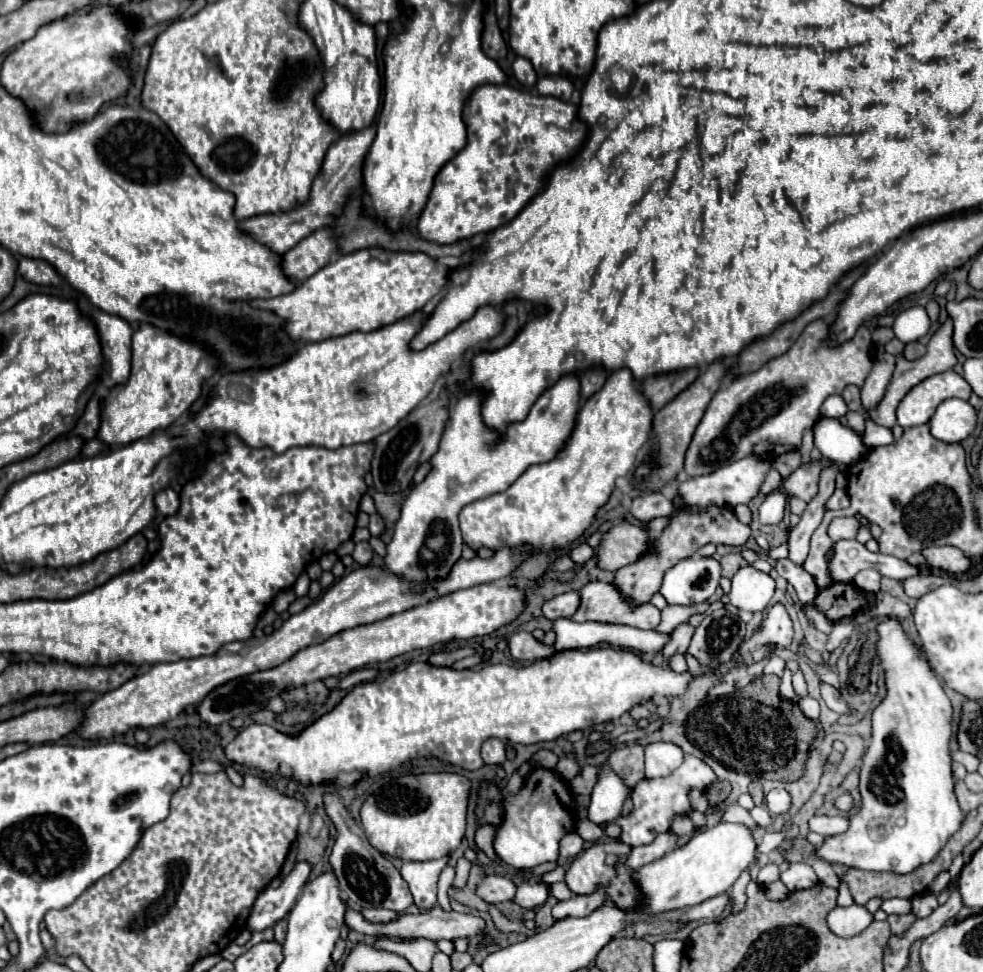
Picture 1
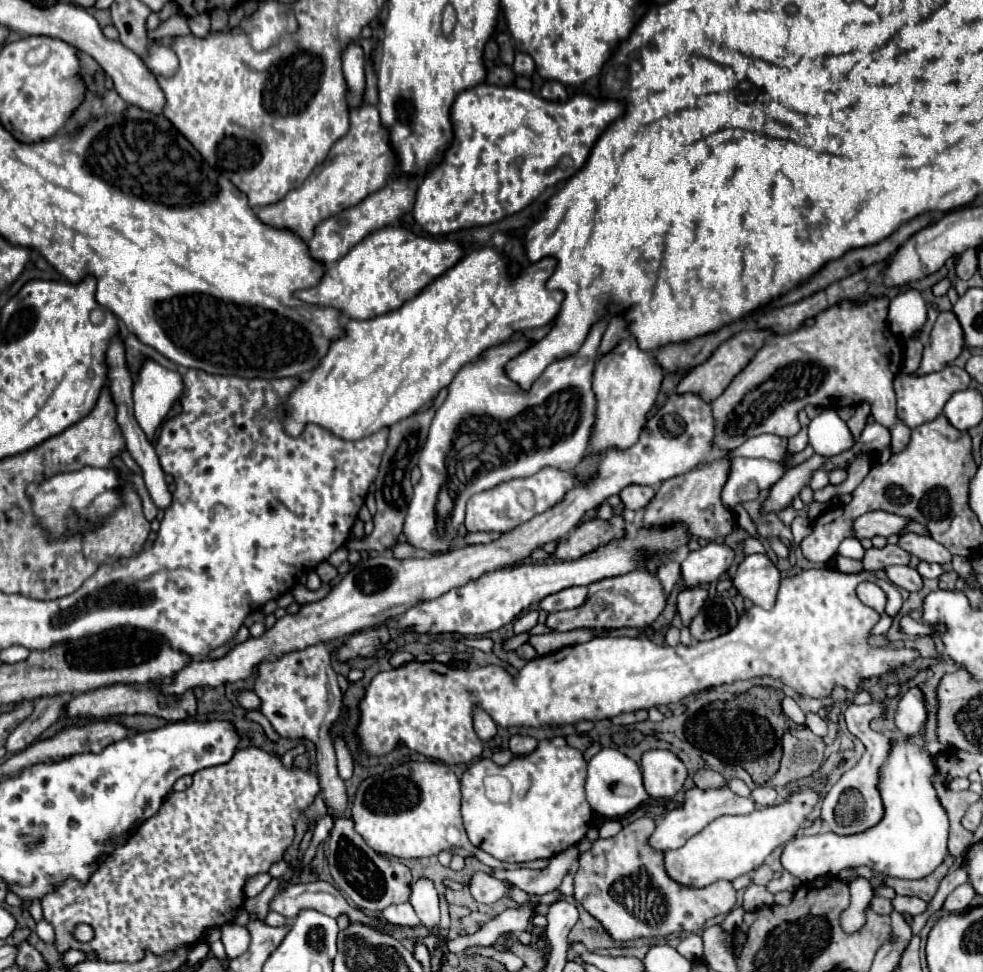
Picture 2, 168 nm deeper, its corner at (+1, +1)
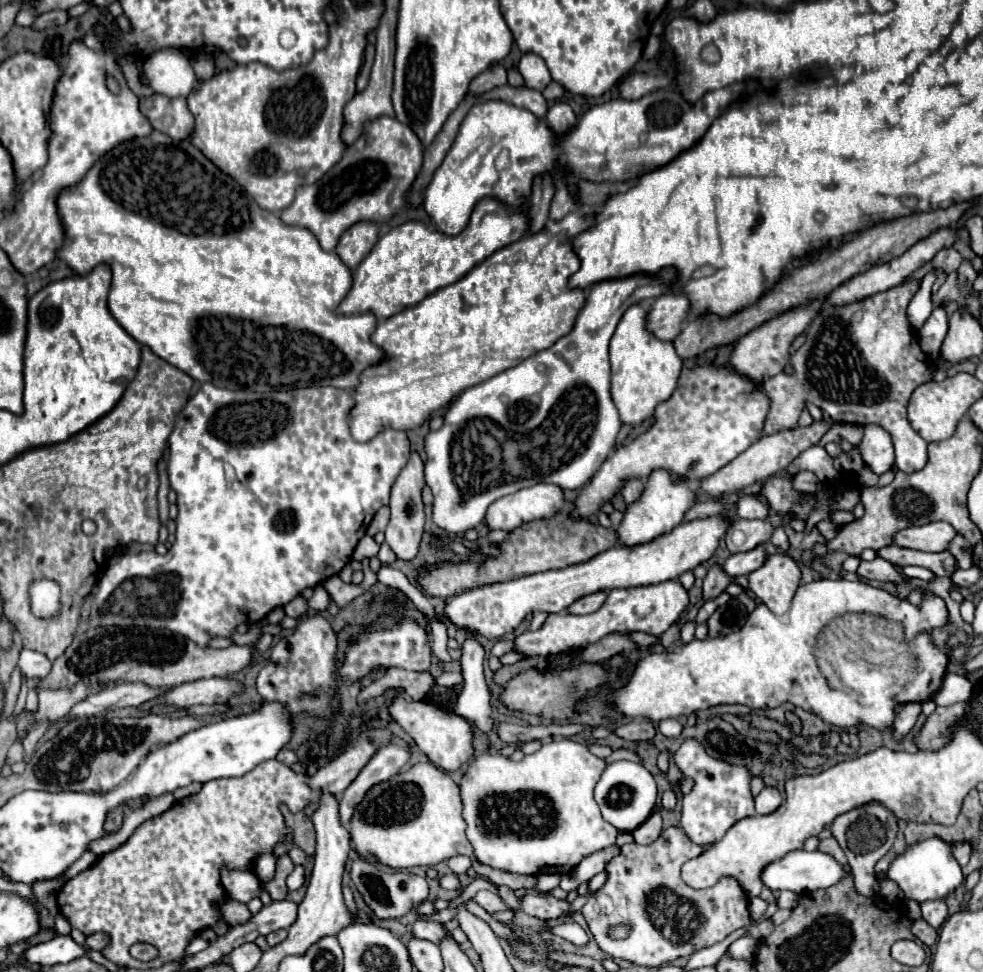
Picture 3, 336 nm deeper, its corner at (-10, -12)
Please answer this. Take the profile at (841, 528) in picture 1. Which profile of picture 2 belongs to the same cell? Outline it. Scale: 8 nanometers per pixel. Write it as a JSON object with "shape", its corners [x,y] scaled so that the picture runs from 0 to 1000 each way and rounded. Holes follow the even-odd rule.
{"shape":[[[886,526],[868,538],[868,546],[870,546],[872,555],[878,555],[878,552],[888,555],[890,550],[896,550],[896,552],[917,550],[925,536],[927,534],[917,532],[917,530],[908,530],[902,526]]]}

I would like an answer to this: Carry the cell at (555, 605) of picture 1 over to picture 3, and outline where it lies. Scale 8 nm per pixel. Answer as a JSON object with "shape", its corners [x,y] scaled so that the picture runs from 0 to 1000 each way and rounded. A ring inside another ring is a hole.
{"shape":[[[606,609],[606,611],[598,611],[590,617],[586,617],[582,623],[578,623],[580,632],[602,632],[606,630],[616,617],[616,609]]]}

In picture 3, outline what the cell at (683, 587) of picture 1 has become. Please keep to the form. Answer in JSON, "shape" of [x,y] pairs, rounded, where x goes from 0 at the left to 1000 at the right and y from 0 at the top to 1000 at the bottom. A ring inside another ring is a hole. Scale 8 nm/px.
{"shape":[[[771,562],[763,568],[755,568],[755,570],[745,570],[741,572],[732,584],[743,593],[743,595],[751,595],[751,593],[759,593],[767,586],[771,586],[775,580],[779,578],[779,570],[777,570],[777,564]]]}

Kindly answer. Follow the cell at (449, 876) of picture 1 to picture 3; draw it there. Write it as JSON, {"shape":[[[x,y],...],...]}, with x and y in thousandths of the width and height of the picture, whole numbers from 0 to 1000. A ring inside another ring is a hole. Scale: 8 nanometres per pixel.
{"shape":[[[462,881],[456,885],[456,891],[462,899],[472,899],[478,893],[478,883],[476,881]]]}

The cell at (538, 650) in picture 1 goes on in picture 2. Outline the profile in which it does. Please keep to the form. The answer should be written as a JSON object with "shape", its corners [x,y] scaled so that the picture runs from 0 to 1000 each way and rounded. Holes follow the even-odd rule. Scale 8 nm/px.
{"shape":[[[540,627],[536,629],[534,633],[530,633],[526,639],[524,639],[524,651],[532,651],[532,649],[538,649],[544,641],[546,641],[546,635],[548,635],[548,629],[546,627]]]}

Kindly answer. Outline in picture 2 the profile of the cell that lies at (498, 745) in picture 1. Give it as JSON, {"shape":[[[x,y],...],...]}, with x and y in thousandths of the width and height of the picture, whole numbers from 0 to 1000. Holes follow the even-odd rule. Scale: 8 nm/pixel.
{"shape":[[[485,725],[481,729],[481,746],[483,746],[483,754],[487,756],[489,762],[497,762],[506,754],[504,742]]]}

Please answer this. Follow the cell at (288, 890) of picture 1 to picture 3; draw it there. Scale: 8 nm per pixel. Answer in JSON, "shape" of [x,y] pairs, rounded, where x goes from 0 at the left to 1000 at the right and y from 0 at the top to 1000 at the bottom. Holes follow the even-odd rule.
{"shape":[[[401,765],[387,767],[383,778],[368,790],[364,800],[350,813],[350,819],[346,825],[346,846],[350,850],[356,848],[360,831],[370,823],[370,817],[378,809],[399,800],[415,784],[415,780],[417,780],[417,774],[407,767],[401,767]]]}

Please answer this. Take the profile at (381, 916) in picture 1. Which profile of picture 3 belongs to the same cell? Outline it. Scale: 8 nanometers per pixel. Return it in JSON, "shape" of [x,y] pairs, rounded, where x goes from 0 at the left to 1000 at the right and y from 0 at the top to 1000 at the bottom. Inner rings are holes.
{"shape":[[[425,944],[421,951],[419,951],[419,961],[423,965],[429,965],[429,967],[437,967],[442,971],[448,969],[448,965],[454,961],[454,955],[446,949],[439,949],[439,947],[429,947]]]}

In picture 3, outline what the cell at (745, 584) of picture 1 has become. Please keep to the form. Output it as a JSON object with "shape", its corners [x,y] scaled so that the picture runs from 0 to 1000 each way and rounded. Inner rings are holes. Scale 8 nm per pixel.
{"shape":[[[802,570],[783,572],[777,582],[761,591],[761,605],[789,634],[800,632],[814,599],[814,586]]]}

